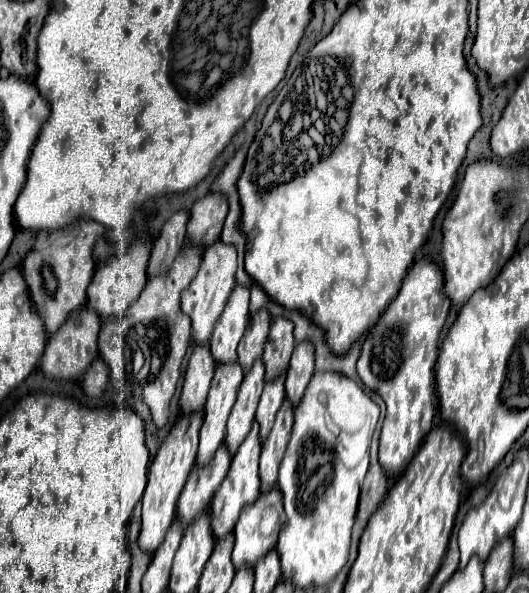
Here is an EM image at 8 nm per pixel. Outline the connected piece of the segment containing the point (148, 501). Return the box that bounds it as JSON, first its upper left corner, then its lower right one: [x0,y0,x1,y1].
[138,412,202,554]

